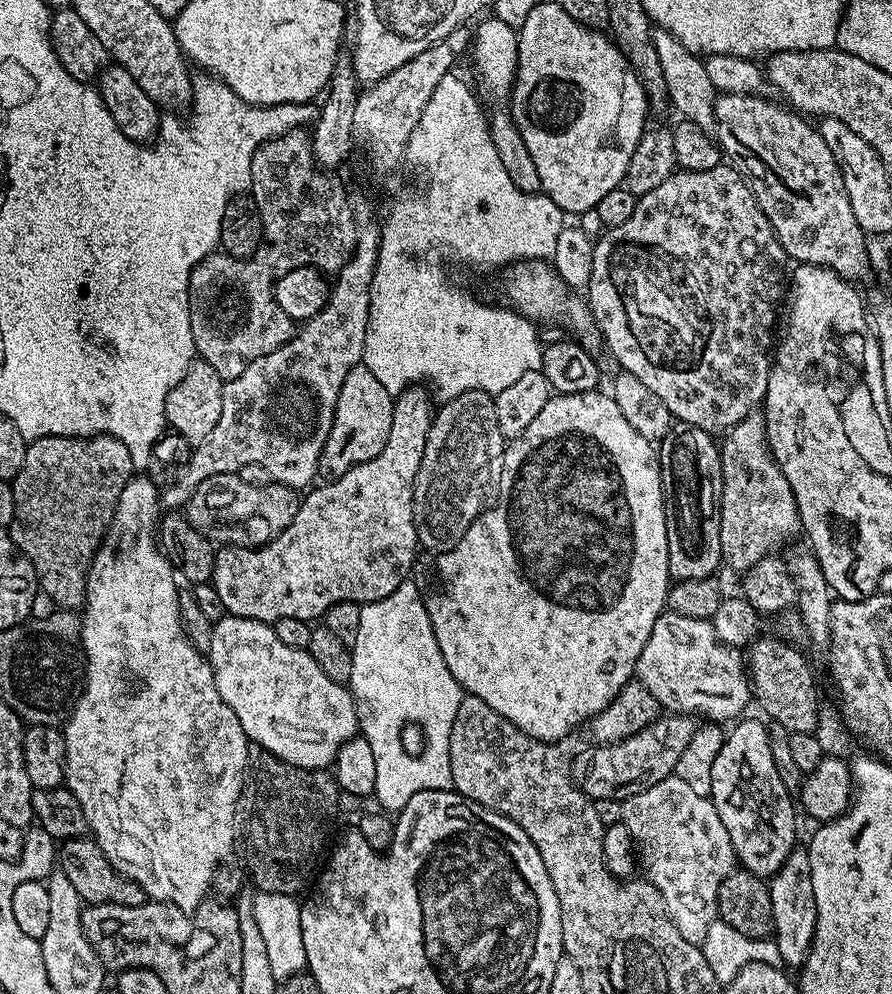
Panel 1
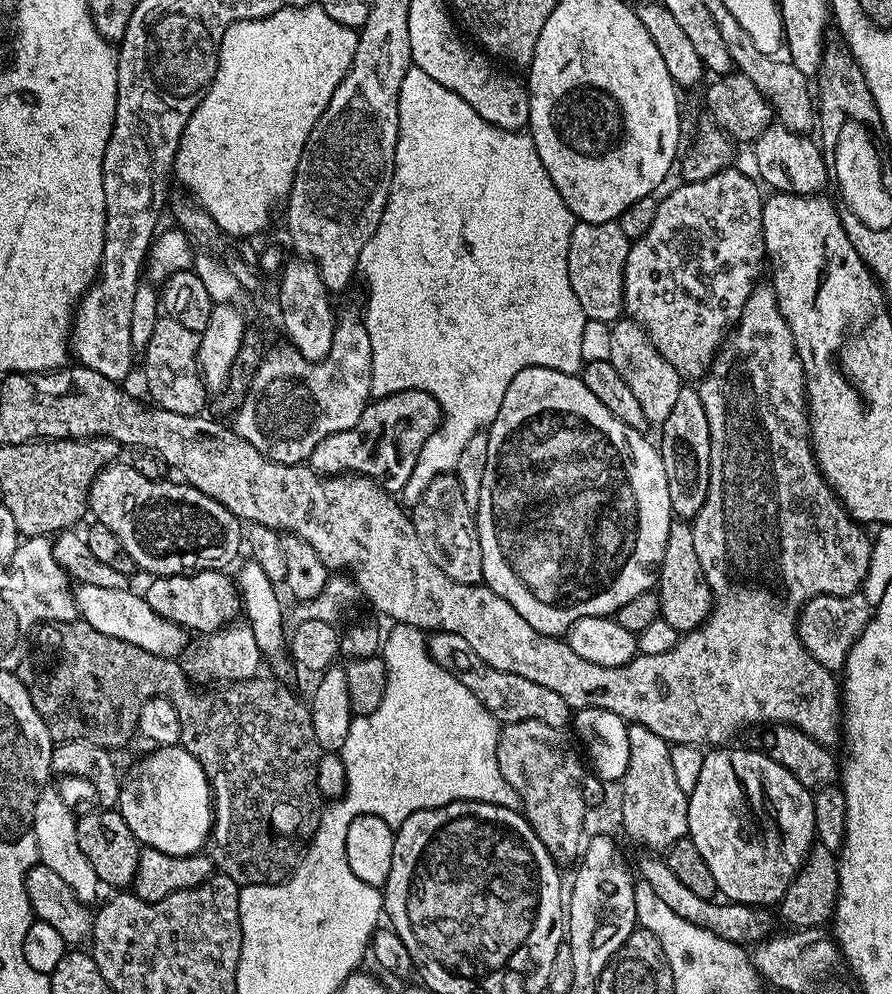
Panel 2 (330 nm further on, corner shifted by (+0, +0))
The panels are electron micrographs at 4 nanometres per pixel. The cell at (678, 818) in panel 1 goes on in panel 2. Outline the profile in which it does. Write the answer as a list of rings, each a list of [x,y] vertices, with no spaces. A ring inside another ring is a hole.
[[[629,723],[630,766],[622,773],[624,789],[620,792],[620,820],[632,840],[645,844],[648,850],[666,850],[688,835],[688,793],[678,786],[674,766],[670,766],[668,741],[658,738],[654,730]]]

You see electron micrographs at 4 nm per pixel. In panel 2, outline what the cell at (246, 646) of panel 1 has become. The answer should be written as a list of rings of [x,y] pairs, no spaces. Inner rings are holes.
[[[77,583],[74,599],[79,619],[94,626],[94,630],[102,634],[113,636],[122,642],[130,642],[155,656],[179,657],[189,647],[189,633],[182,626],[162,618],[162,614],[154,614],[143,595],[139,591],[132,591],[128,588],[106,590],[102,586]]]

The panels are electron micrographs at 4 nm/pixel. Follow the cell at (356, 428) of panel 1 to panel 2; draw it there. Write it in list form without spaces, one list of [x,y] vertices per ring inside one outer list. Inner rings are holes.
[[[402,390],[373,399],[350,430],[342,430],[314,446],[307,463],[323,476],[367,476],[393,494],[407,489],[419,451],[441,425],[440,403],[422,390]]]

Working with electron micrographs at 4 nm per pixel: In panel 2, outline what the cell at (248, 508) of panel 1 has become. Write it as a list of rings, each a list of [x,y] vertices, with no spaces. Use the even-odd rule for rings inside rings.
[[[117,462],[96,475],[96,481],[88,489],[88,508],[93,512],[95,523],[106,526],[133,565],[137,564],[149,577],[186,576],[194,572],[224,570],[242,548],[242,524],[222,502],[202,494],[202,490],[187,482],[171,484],[171,479],[151,480],[142,478],[131,463]]]

